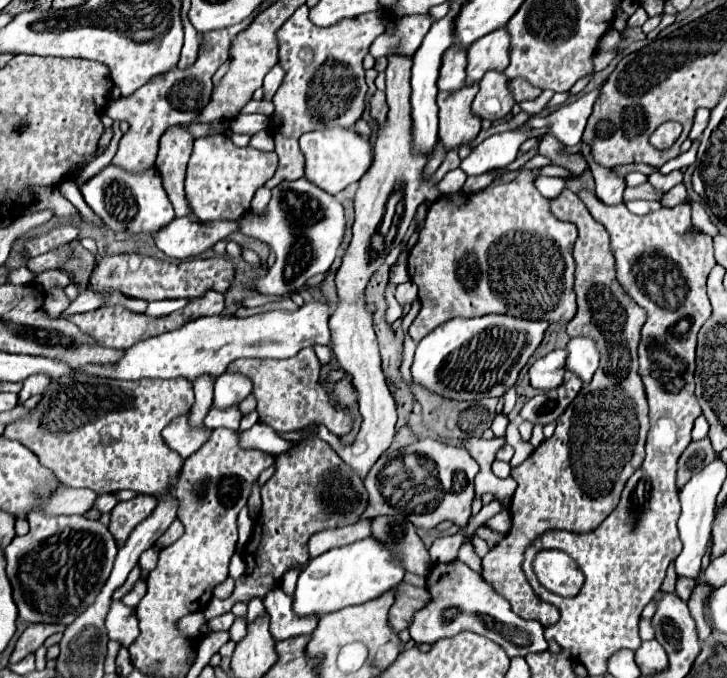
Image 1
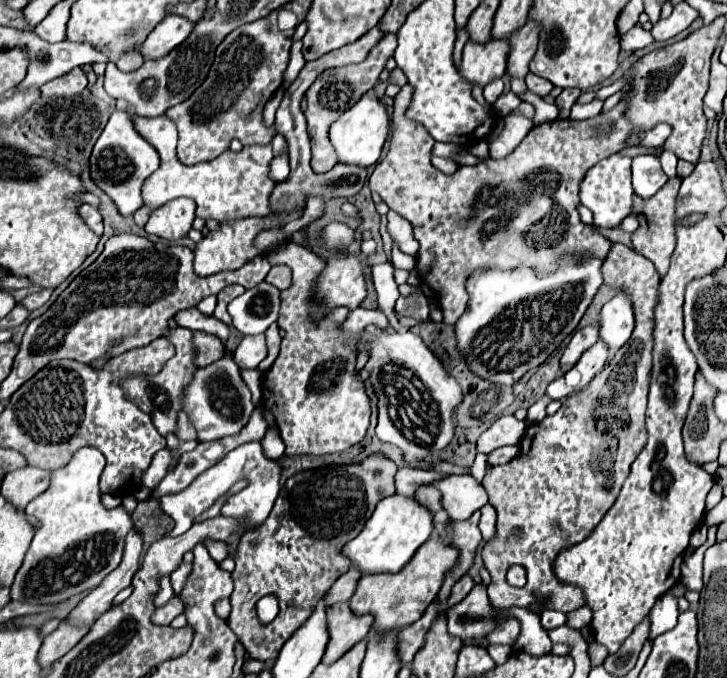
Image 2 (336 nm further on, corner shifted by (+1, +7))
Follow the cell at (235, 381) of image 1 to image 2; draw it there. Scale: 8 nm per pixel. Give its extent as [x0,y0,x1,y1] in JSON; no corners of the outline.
[234,335,266,369]

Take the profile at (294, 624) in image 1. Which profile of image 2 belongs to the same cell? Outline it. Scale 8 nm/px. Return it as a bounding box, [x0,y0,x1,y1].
[324,569,360,605]

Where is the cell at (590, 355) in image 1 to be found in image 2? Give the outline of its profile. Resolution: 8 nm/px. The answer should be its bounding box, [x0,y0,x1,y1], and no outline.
[600,293,634,355]

